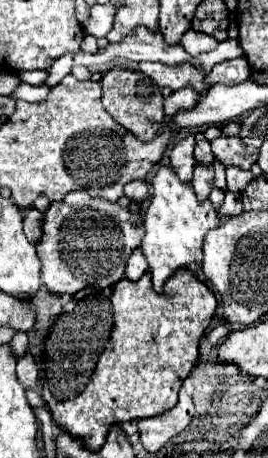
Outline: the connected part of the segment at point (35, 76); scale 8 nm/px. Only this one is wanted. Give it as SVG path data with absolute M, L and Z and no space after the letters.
M22 71L17 72L17 76L19 76L20 80L24 83L30 84L31 86L39 86L39 84L43 84L43 80L47 78L47 71Z

